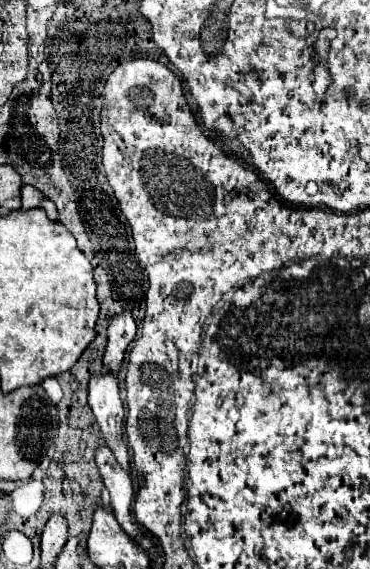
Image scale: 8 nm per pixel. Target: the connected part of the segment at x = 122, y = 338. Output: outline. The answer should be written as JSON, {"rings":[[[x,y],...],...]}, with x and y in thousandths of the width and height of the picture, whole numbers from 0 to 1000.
{"rings":[[[324,547],[303,557],[292,571],[292,606],[281,617],[281,645],[292,652],[319,652],[335,620],[357,596],[368,592],[368,568],[346,547]]]}

